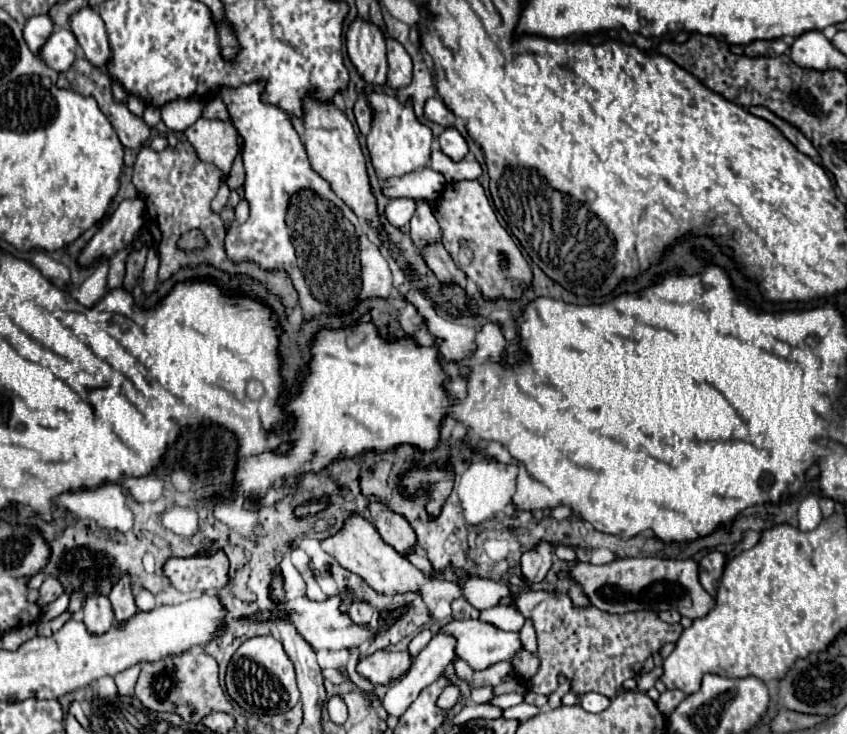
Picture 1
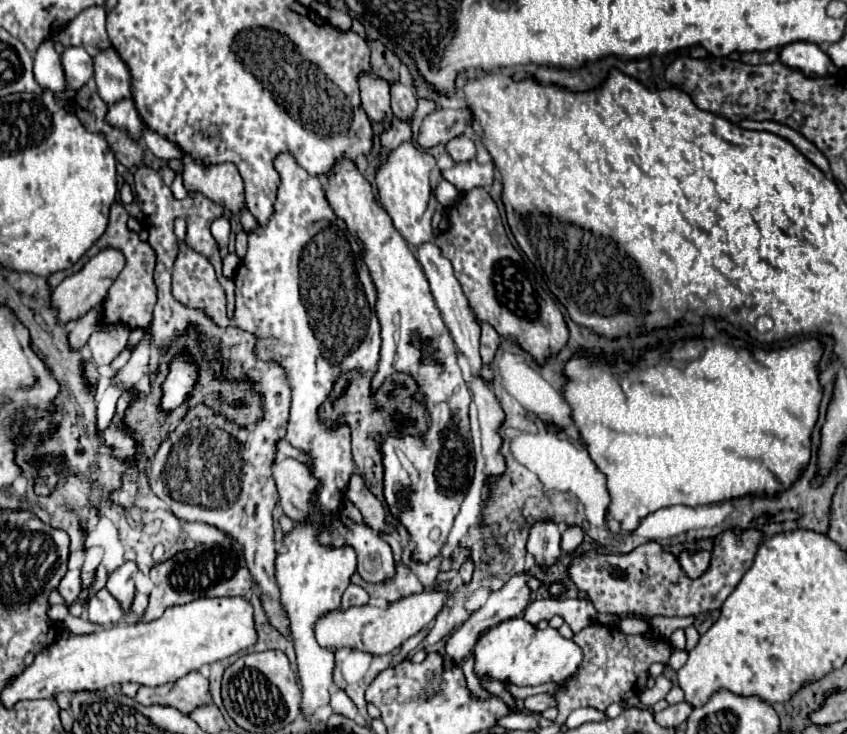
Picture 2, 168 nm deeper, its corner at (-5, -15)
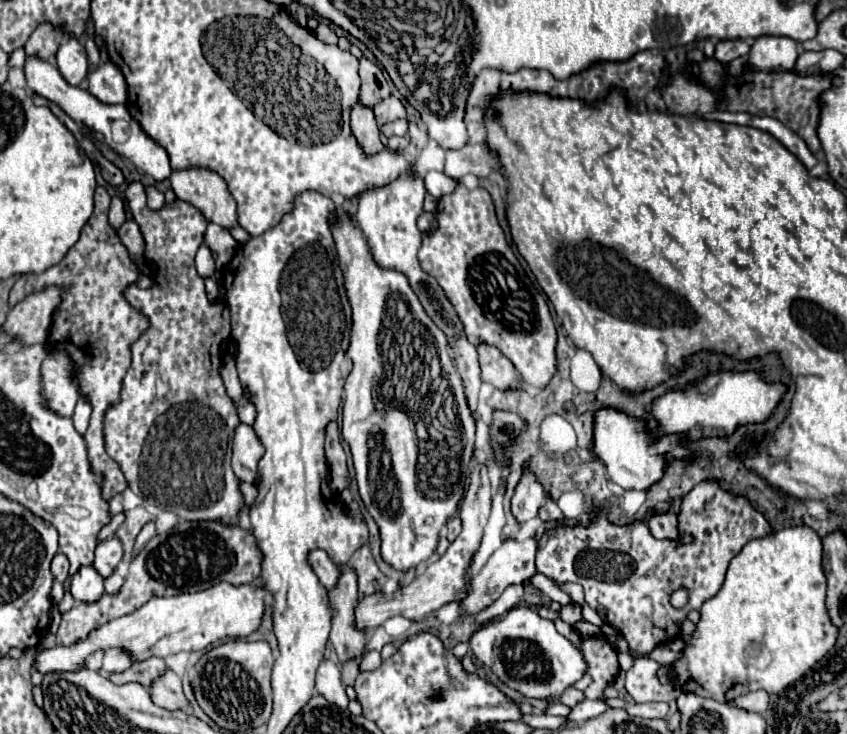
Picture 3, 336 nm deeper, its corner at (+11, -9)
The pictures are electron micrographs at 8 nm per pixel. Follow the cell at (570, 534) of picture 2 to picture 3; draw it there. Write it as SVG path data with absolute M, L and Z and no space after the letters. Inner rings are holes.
M548 499L548 501L540 507L538 517L540 517L542 521L554 521L554 523L562 523L562 521L564 521L562 511L558 509L558 505L556 505L552 499Z

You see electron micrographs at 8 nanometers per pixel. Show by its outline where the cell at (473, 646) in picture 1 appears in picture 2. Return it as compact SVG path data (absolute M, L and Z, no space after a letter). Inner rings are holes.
M522 617L508 619L492 629L488 629L484 635L480 635L476 649L476 675L490 675L492 679L506 681L518 687L536 687L548 681L566 681L572 675L576 675L584 655L582 649L572 641L560 635L558 629L546 627L538 629L536 625L524 621Z

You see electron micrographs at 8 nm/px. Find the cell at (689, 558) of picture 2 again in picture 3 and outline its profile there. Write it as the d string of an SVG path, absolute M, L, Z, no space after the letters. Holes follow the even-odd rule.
M672 511L666 515L652 515L648 519L648 527L656 539L670 539L670 541L686 543L680 529L678 529L678 519Z

